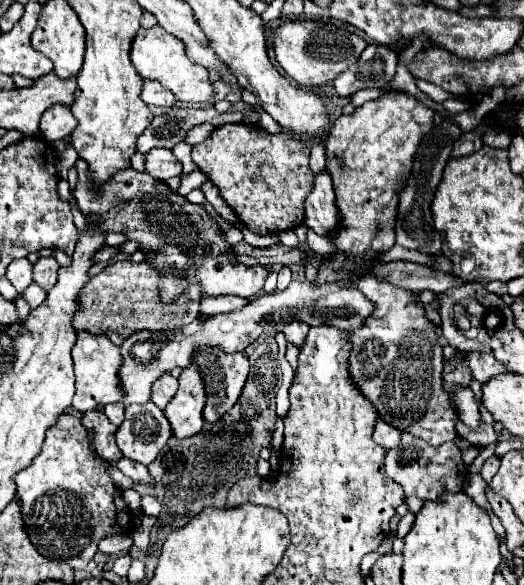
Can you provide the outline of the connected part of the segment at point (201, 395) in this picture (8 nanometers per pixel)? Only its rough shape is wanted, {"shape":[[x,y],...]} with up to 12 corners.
{"shape":[[196,365],[184,369],[164,415],[174,437],[204,427],[204,381]]}

